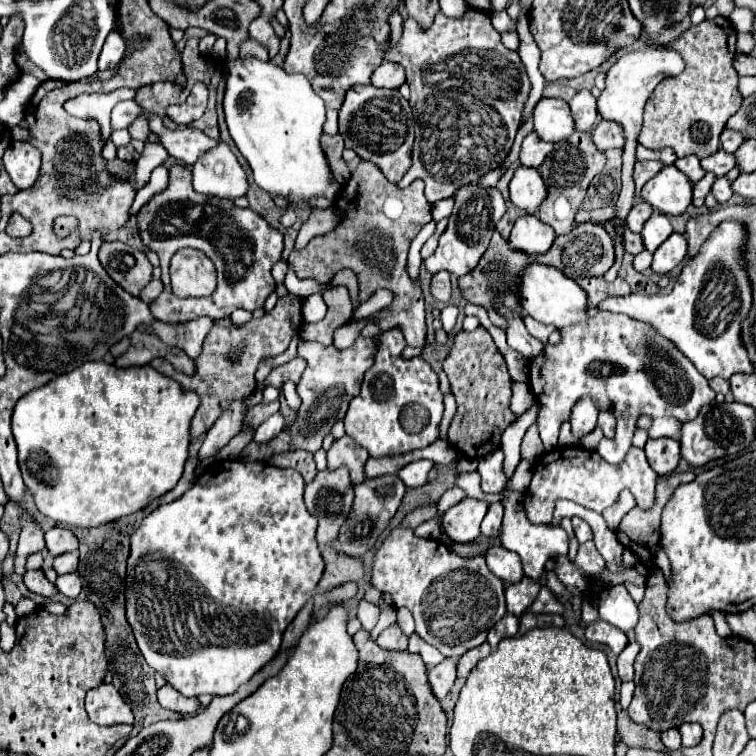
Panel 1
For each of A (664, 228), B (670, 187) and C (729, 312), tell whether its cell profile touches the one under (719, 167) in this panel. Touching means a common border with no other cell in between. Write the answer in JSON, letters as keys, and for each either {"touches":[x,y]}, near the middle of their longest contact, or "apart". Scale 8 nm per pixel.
{"A":"apart","B":"apart","C":"apart"}

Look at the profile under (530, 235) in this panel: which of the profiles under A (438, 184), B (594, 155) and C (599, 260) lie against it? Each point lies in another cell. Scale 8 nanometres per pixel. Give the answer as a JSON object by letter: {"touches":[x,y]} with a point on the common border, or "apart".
{"A":"apart","B":{"touches":[546,224]},"C":{"touches":[549,249]}}

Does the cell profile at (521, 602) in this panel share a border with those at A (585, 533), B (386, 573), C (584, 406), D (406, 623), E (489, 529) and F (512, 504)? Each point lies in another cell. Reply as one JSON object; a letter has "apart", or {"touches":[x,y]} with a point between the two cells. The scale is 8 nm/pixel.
{"A":"apart","B":{"touches":[505,599]},"C":"apart","D":"apart","E":"apart","F":{"touches":[531,577]}}

